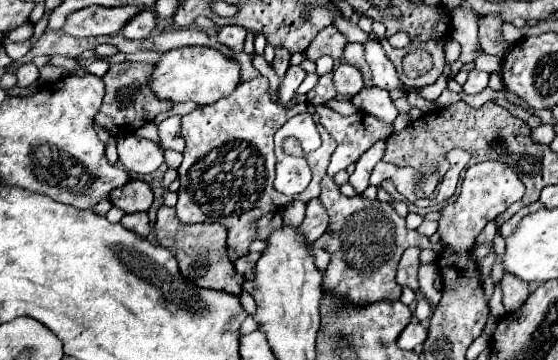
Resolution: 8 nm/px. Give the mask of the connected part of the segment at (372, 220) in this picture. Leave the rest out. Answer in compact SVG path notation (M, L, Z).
M325 175L321 181L319 201L327 209L329 227L315 241L315 247L325 249L331 255L327 269L323 271L323 285L329 293L341 295L355 305L369 305L375 301L397 301L401 297L401 287L395 281L397 263L403 251L411 245L421 249L441 251L443 243L431 243L427 237L405 227L405 219L399 217L389 203L371 199L347 199L341 195L339 185Z

